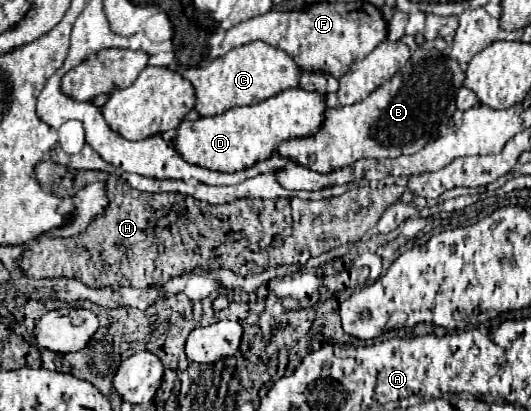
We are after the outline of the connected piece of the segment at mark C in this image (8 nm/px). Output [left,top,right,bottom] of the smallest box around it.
[180,41,300,117]

